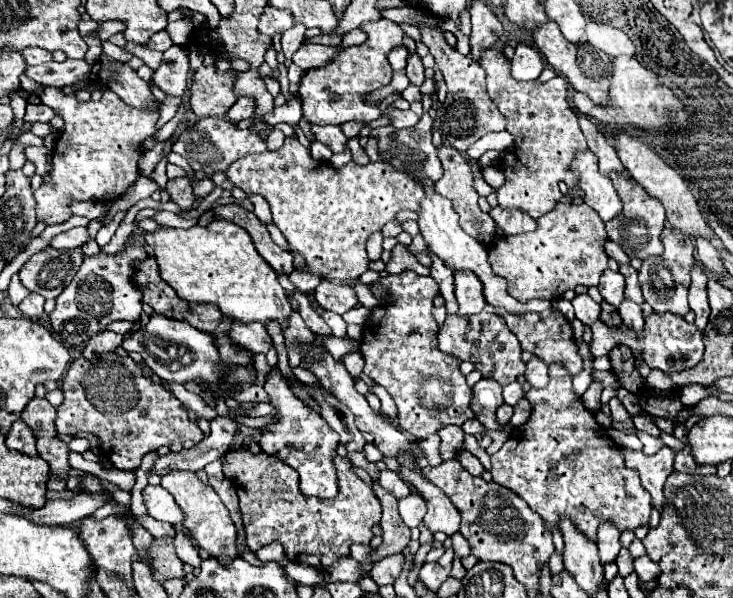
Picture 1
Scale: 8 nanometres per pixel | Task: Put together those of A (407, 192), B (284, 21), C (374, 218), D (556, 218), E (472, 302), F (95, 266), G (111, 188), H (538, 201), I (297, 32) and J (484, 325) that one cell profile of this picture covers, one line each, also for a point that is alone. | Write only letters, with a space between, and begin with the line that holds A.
A C
B
D
E
F
G
H
I
J

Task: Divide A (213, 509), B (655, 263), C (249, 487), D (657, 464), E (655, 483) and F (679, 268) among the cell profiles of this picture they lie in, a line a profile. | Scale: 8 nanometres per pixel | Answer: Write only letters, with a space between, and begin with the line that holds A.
A
B F
C
D E

